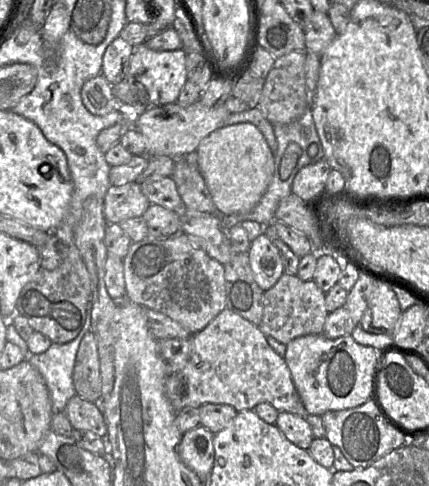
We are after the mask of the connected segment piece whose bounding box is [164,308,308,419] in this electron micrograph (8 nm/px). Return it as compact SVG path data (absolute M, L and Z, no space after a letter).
M226 308L206 328L193 334L191 343L188 363L182 370L169 373L165 379L165 395L177 412L185 407L199 408L206 403L228 404L239 412L253 410L259 403L267 402L278 412L289 412L306 419L308 413L294 386L285 359L271 348L266 335L258 326Z

